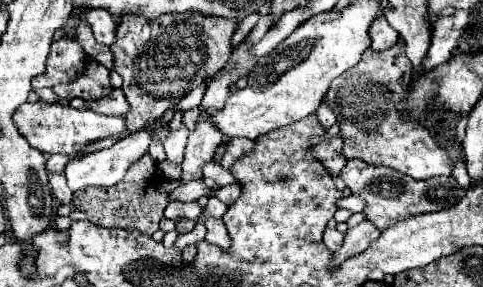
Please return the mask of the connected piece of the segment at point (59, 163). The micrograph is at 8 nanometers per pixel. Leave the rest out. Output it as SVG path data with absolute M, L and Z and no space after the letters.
M53 154L47 160L47 170L49 172L63 172L67 162L69 162L69 156L65 156L65 154Z

